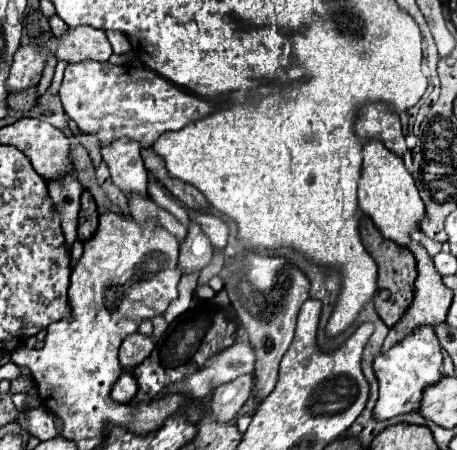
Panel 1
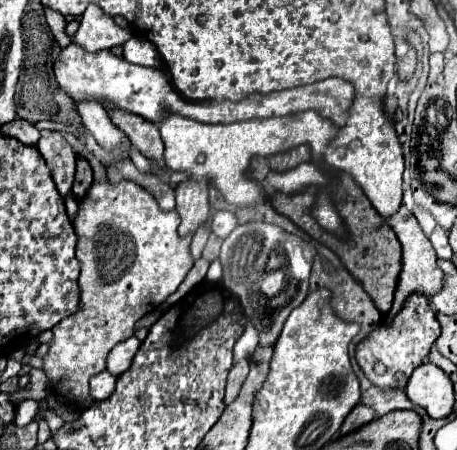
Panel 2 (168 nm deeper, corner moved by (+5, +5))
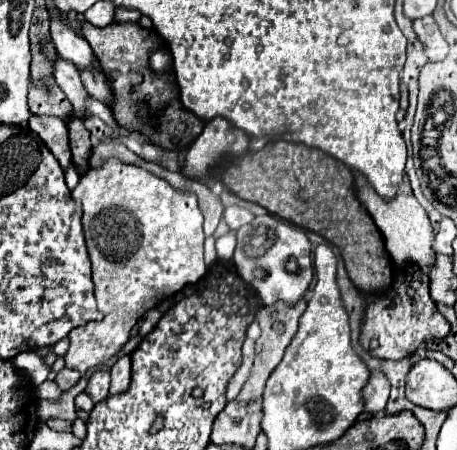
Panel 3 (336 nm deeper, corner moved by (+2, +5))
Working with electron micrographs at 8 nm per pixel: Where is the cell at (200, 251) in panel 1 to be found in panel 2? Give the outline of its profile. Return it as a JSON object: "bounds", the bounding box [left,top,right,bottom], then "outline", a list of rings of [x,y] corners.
{"bounds":[177,178,209,236],"outline":[[[193,178],[181,182],[177,186],[177,212],[181,216],[179,236],[189,236],[199,230],[203,222],[209,218],[207,204],[207,182],[197,182]]]}

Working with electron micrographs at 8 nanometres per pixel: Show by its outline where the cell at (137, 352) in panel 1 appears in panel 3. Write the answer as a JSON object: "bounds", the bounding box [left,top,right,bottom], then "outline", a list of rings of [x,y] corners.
{"bounds":[110,356,130,396],"outline":[[[124,356],[120,358],[112,370],[112,384],[110,384],[110,396],[114,394],[120,394],[120,392],[126,392],[128,386],[130,386],[130,356]]]}

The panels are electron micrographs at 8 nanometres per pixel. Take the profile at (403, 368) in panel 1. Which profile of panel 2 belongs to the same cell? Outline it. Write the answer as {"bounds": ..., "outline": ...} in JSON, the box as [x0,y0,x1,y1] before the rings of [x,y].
{"bounds":[355,294,441,390],"outline":[[[413,294],[407,298],[403,310],[395,316],[391,326],[379,324],[363,342],[359,342],[355,358],[357,364],[365,370],[365,376],[379,390],[397,390],[405,388],[411,372],[423,364],[429,356],[431,346],[439,338],[441,328],[435,314],[429,310],[429,302],[421,294]]]}

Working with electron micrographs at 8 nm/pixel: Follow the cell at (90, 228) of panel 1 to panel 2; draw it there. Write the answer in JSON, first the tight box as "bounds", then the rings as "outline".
{"bounds":[73,158,93,202],"outline":[[[77,158],[77,174],[75,174],[75,184],[73,184],[73,196],[75,196],[77,202],[81,202],[85,198],[91,184],[93,184],[91,166],[87,164],[87,160]]]}

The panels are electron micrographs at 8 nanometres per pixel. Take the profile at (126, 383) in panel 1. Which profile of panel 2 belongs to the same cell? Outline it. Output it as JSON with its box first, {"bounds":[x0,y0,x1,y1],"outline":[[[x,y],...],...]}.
{"bounds":[91,370,117,400],"outline":[[[107,370],[93,376],[91,378],[91,396],[95,400],[107,400],[107,396],[111,396],[115,390],[115,382],[117,382],[117,378],[113,374],[109,374]]]}

